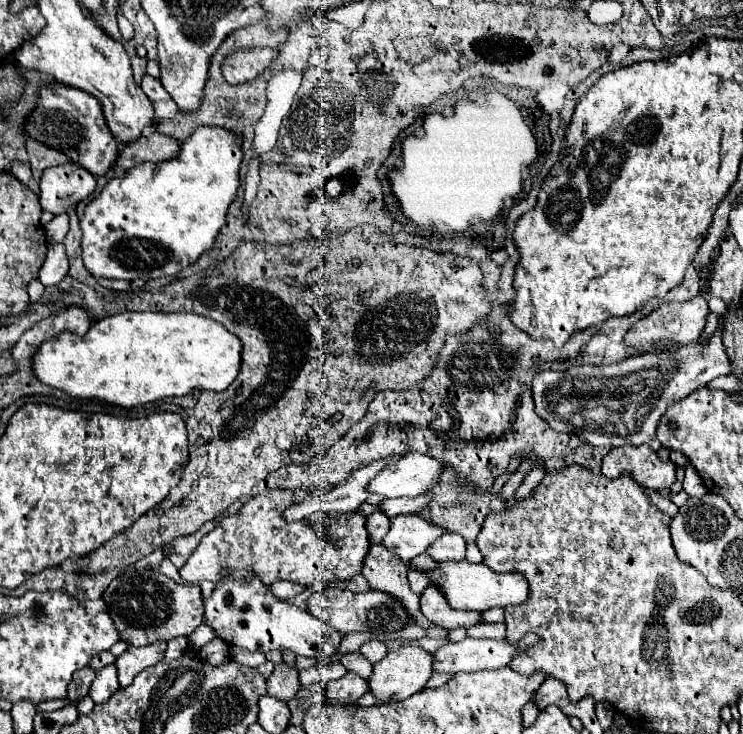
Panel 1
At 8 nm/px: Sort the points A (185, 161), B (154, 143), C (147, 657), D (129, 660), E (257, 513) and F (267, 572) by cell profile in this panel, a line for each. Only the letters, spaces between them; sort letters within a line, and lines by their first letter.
A
B
C D
E F

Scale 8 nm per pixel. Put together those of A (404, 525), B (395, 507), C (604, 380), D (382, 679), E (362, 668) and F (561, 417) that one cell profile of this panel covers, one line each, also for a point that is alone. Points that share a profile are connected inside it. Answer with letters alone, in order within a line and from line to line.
A
B
C F
D
E

